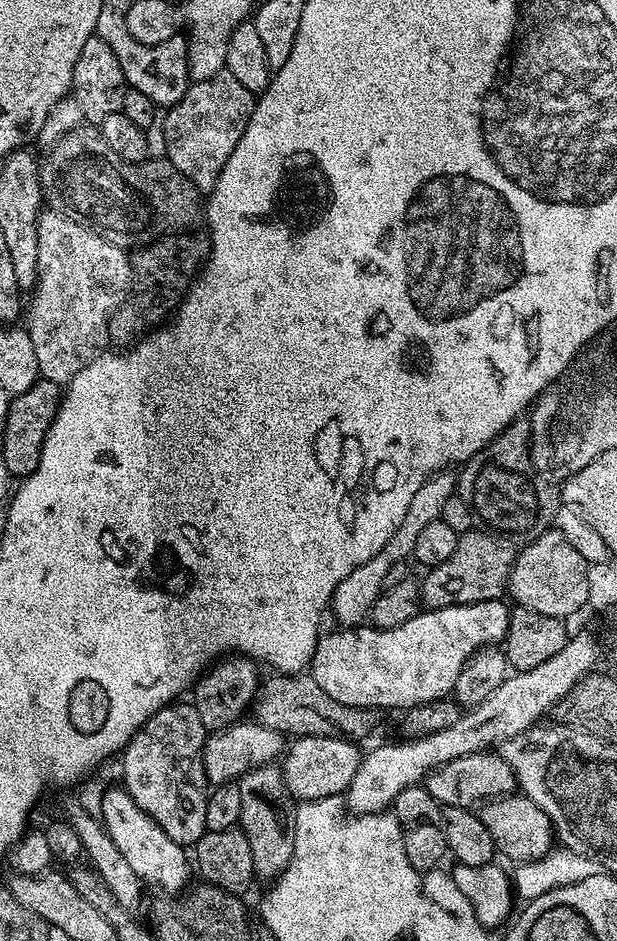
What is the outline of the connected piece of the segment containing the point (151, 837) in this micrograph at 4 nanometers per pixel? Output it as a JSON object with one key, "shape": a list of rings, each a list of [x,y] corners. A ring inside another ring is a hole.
{"shape":[[[123,787],[108,788],[101,802],[99,819],[104,825],[114,846],[118,846],[122,858],[138,874],[138,878],[145,885],[153,884],[161,888],[164,894],[180,894],[189,887],[188,875],[193,875],[194,868],[190,863],[190,856],[186,853],[185,845],[166,838],[162,826],[158,826],[147,814],[140,809],[125,792]]]}

